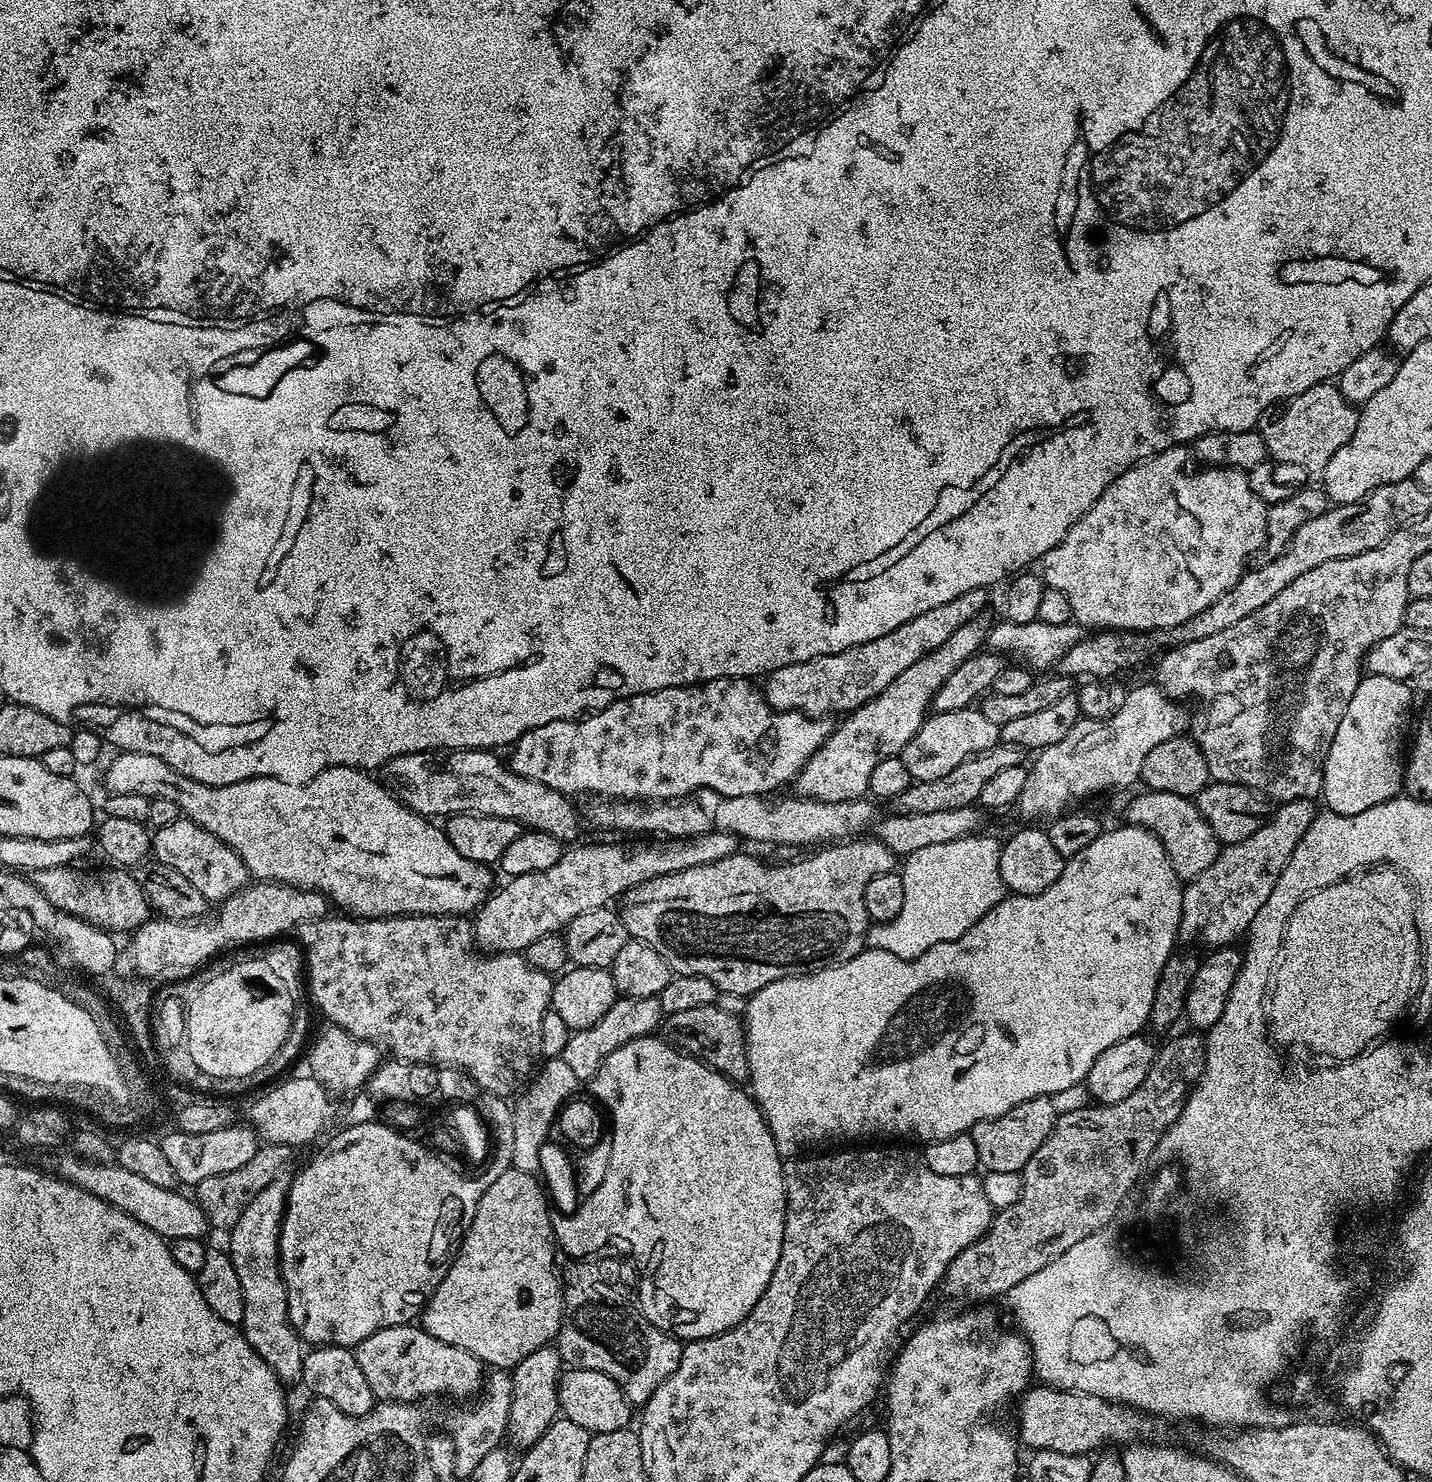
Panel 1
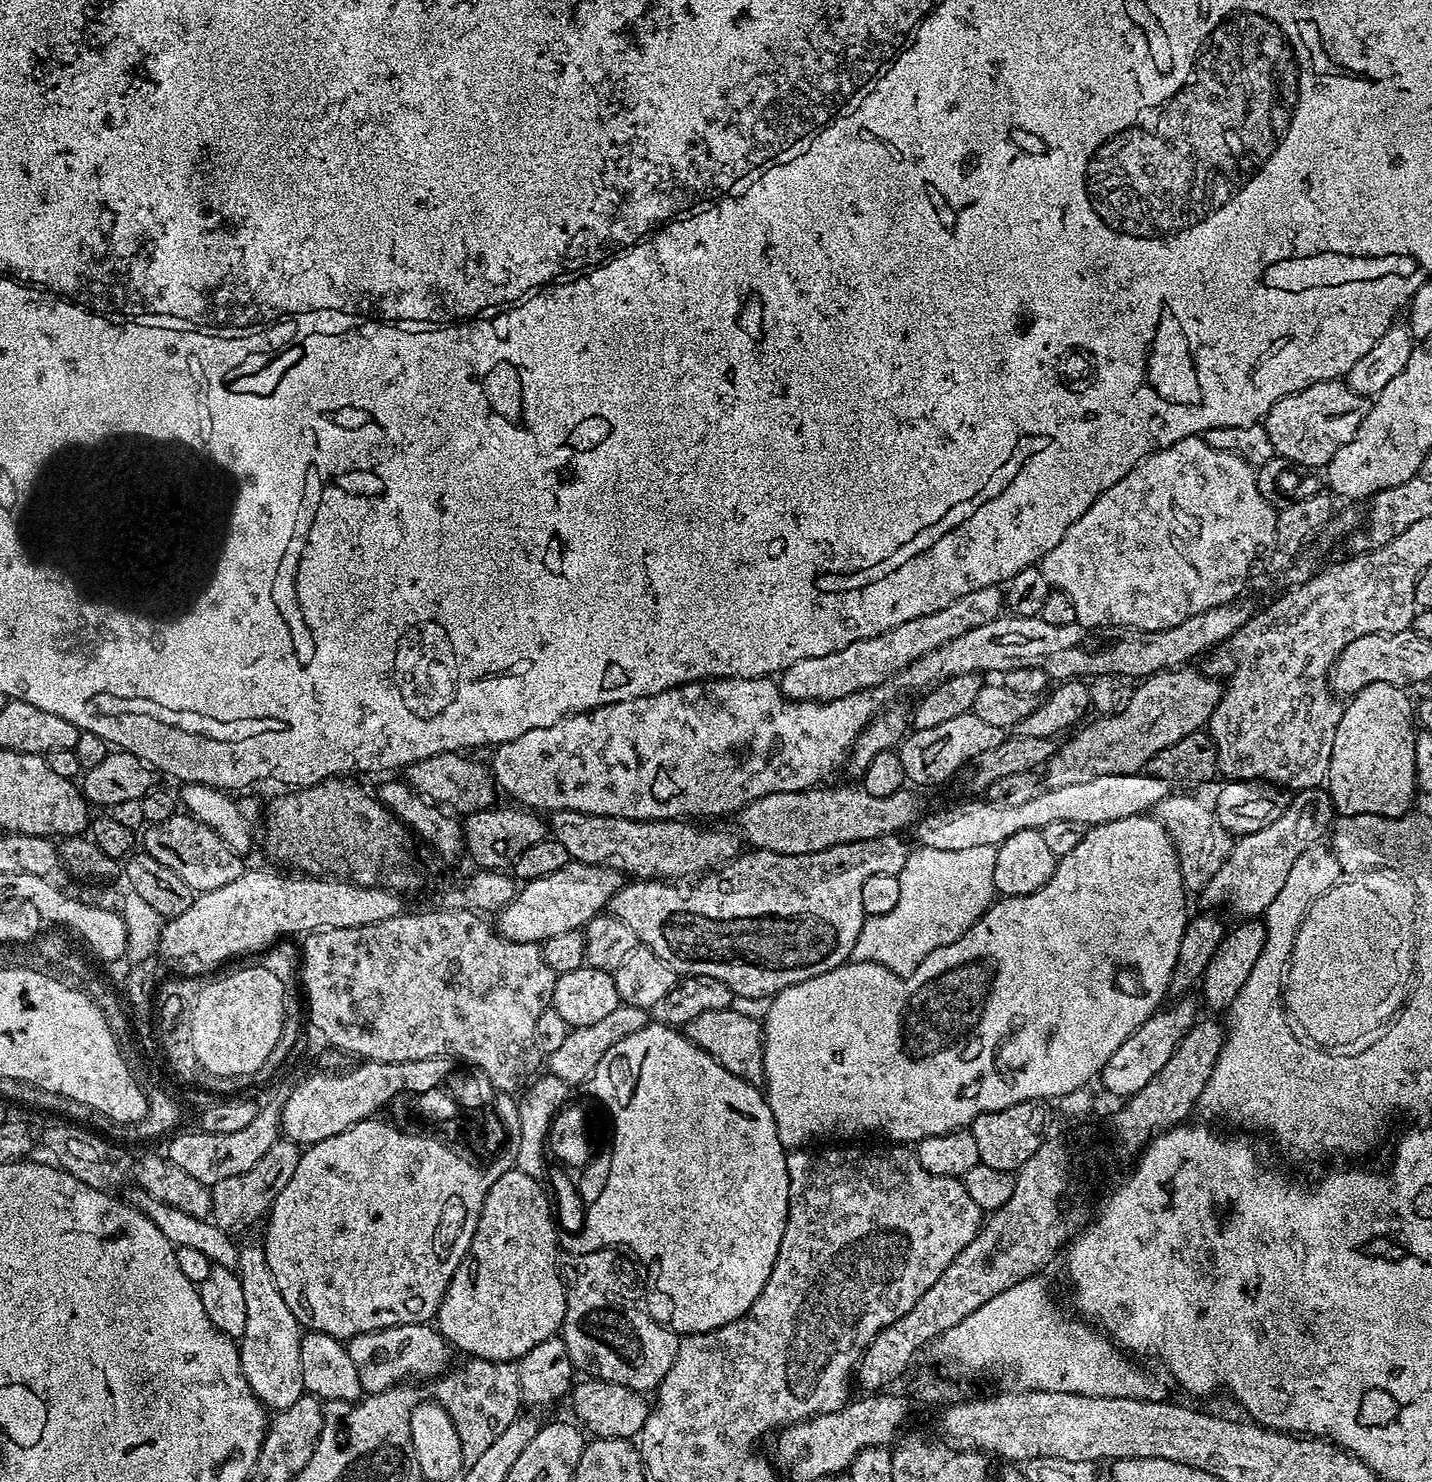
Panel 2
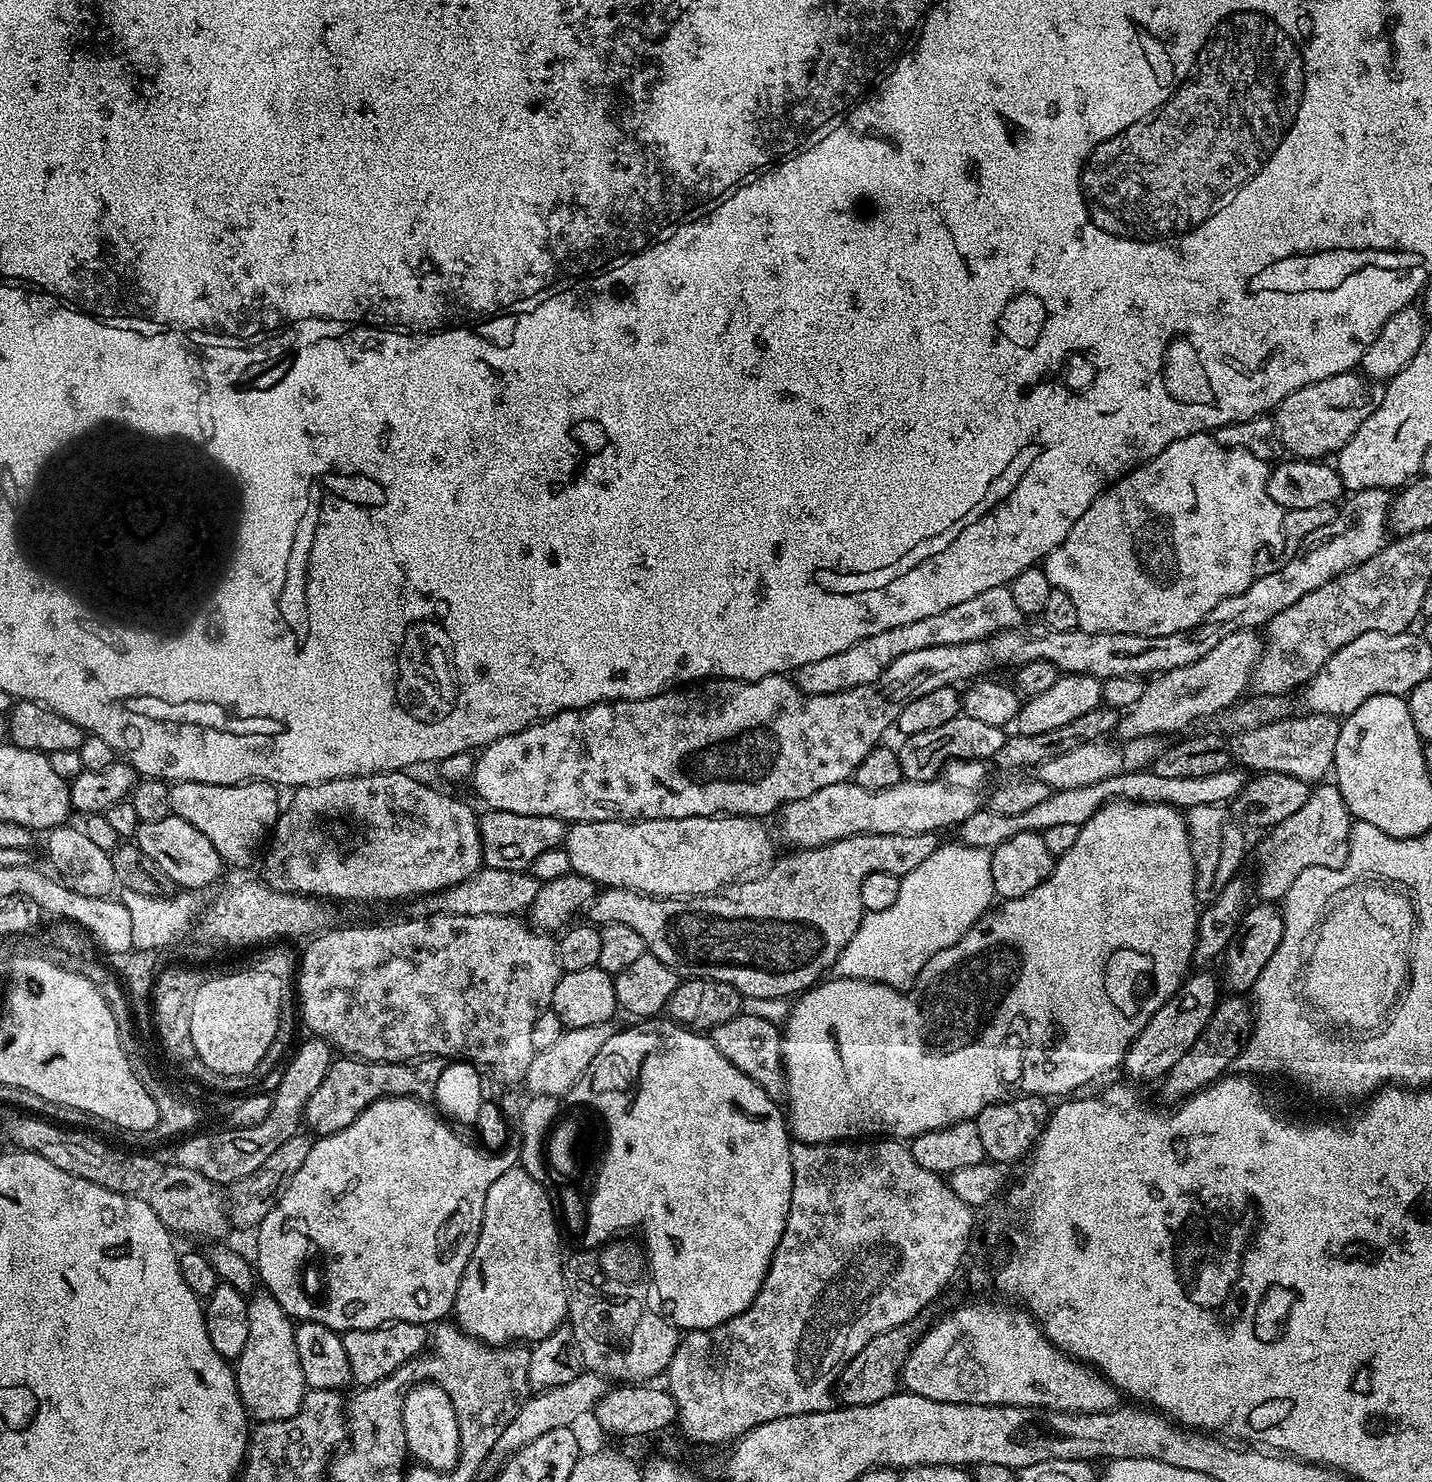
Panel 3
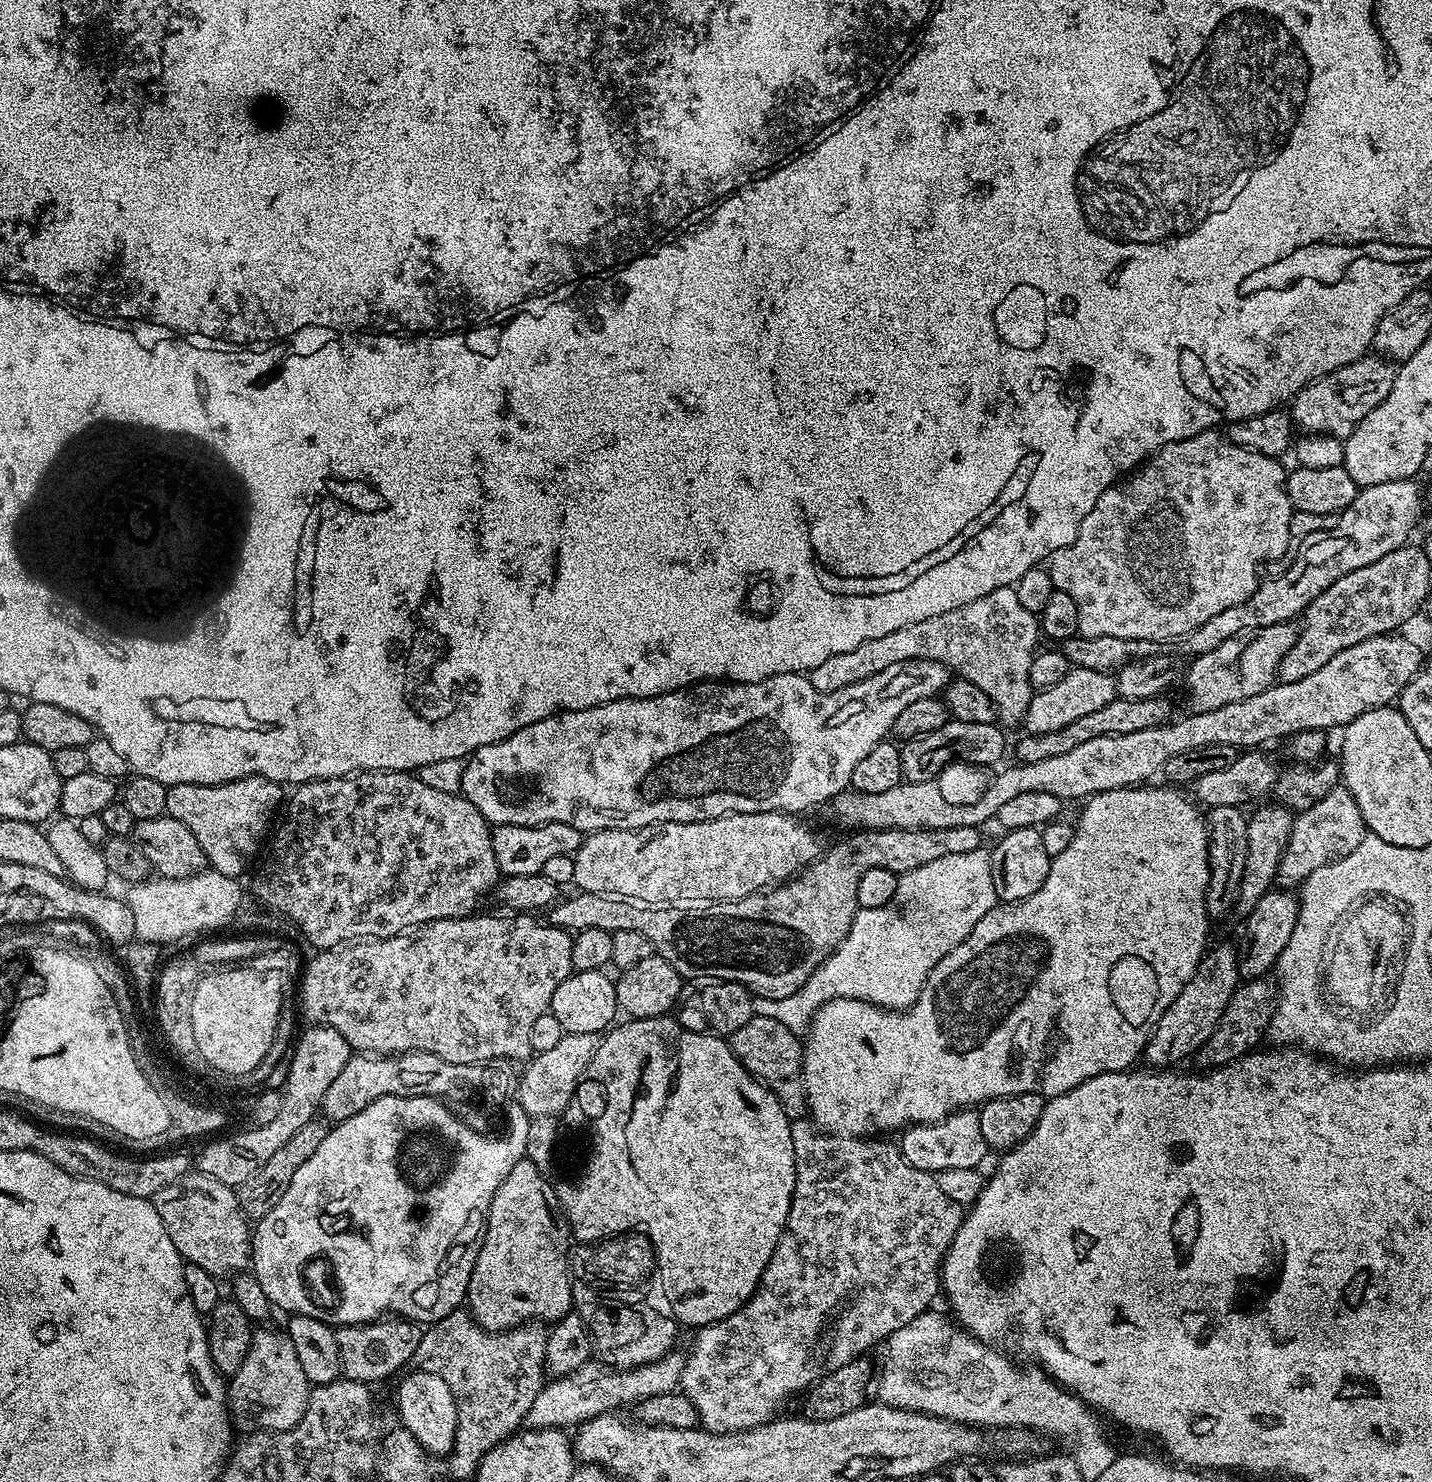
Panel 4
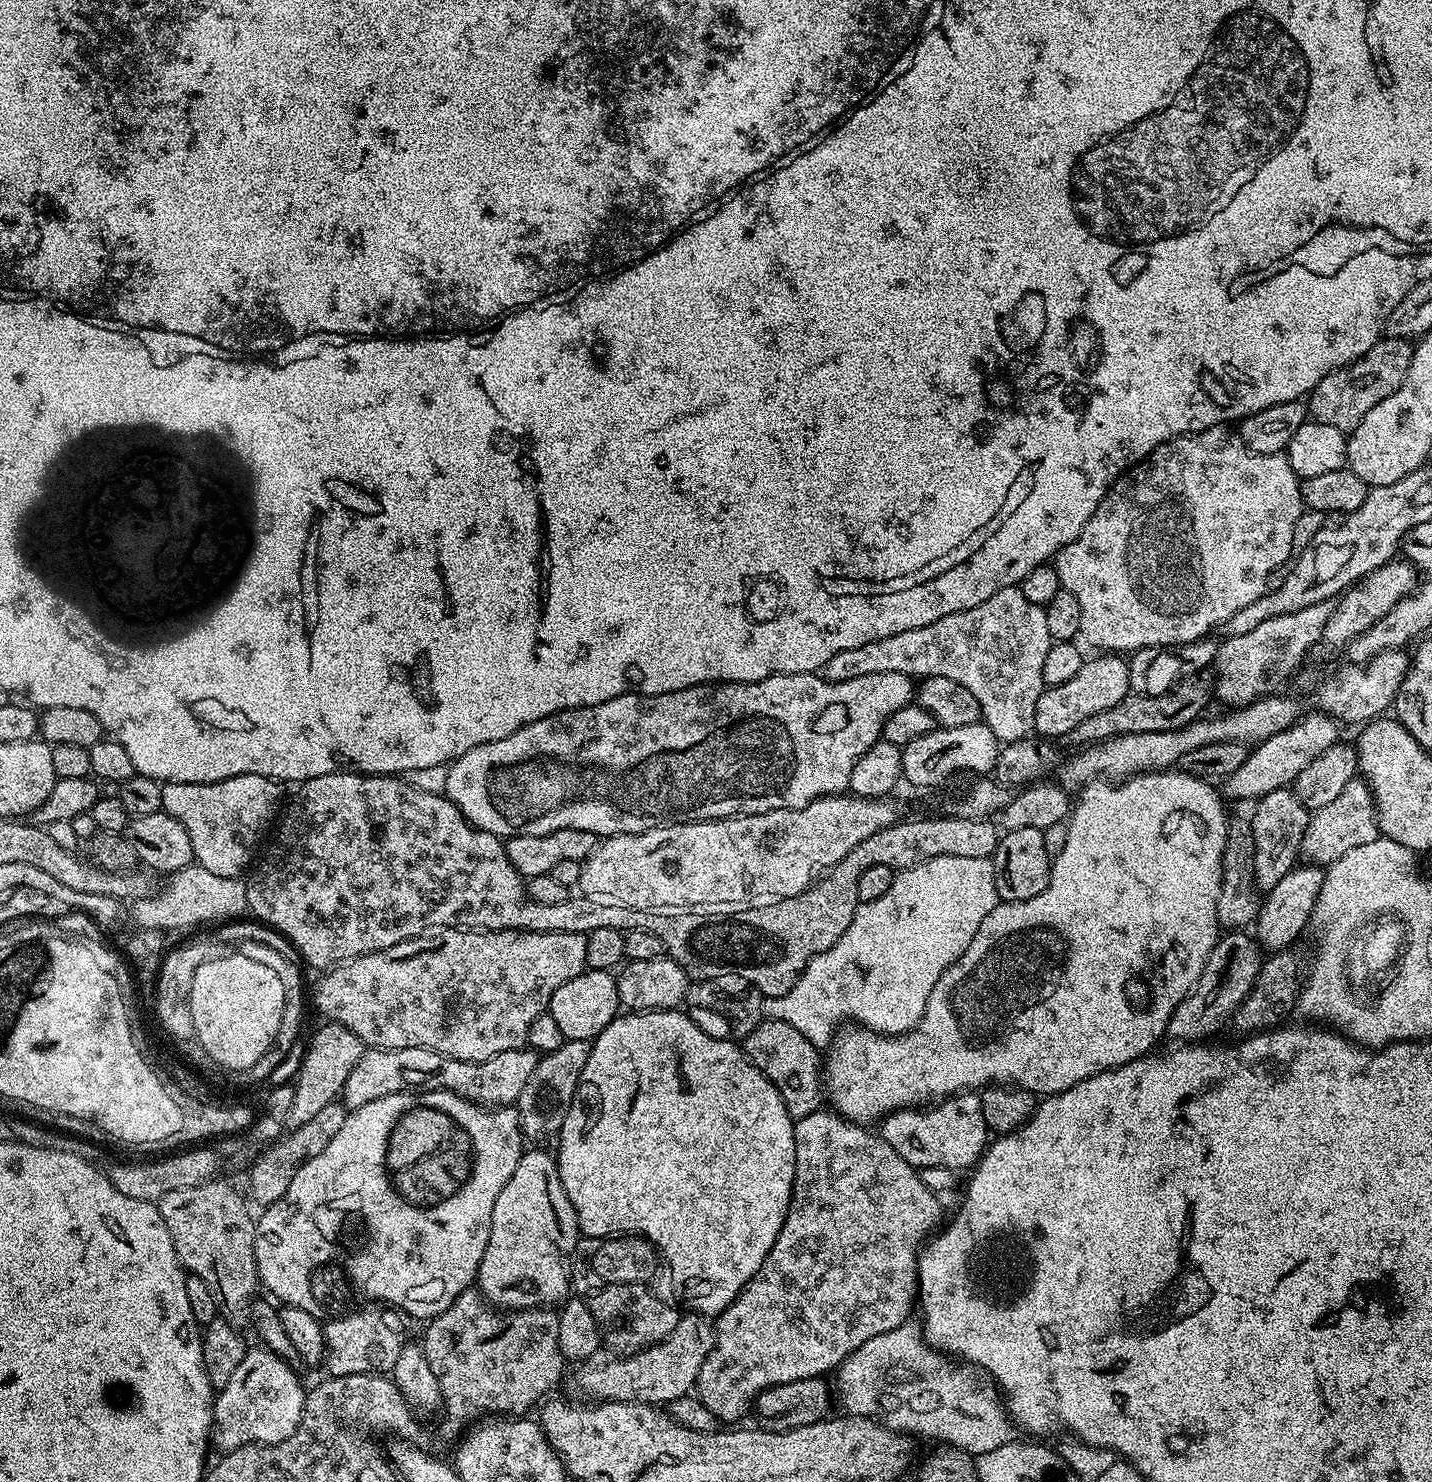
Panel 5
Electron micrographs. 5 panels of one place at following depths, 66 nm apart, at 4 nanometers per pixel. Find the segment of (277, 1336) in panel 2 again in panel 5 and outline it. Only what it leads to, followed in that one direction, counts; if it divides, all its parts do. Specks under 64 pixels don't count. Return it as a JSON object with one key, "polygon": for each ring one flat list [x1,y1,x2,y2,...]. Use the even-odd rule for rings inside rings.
{"polygon":[[249,1347,238,1370,234,1370,234,1375,230,1377,230,1382,226,1382,226,1386,219,1389,212,1406,211,1443,215,1447,217,1444,221,1453,233,1452,247,1444,277,1444,290,1438,290,1434,294,1434,294,1430,298,1430,304,1413,306,1388,305,1385,300,1385,300,1380,296,1377,296,1372,292,1367,293,1365,289,1361,274,1354,269,1348]]}

